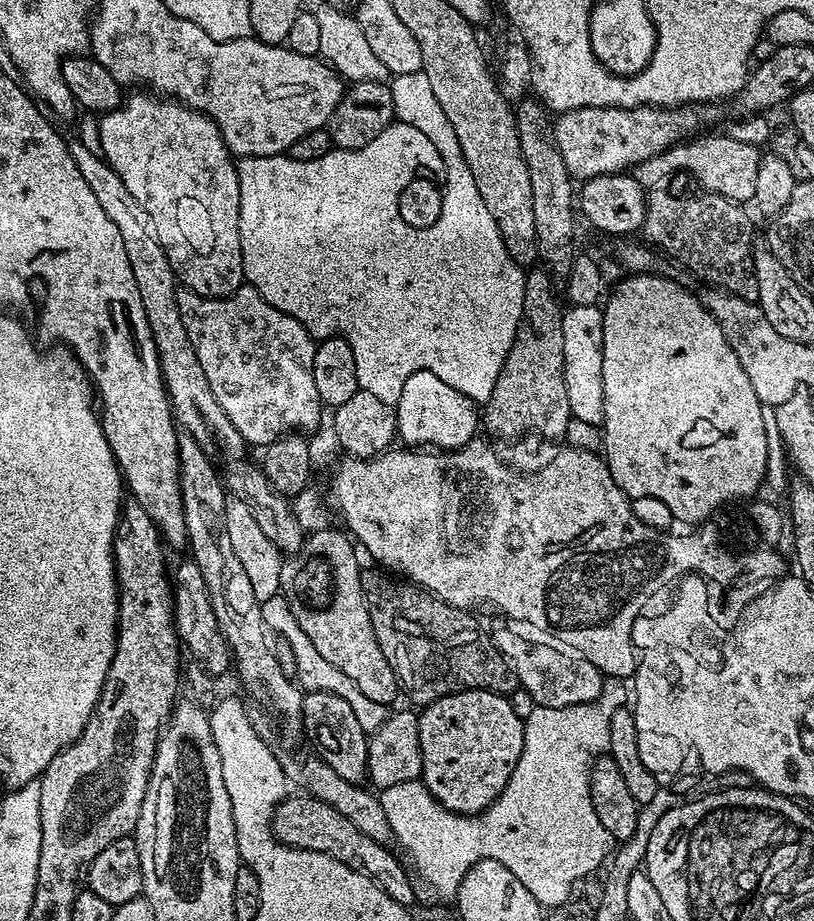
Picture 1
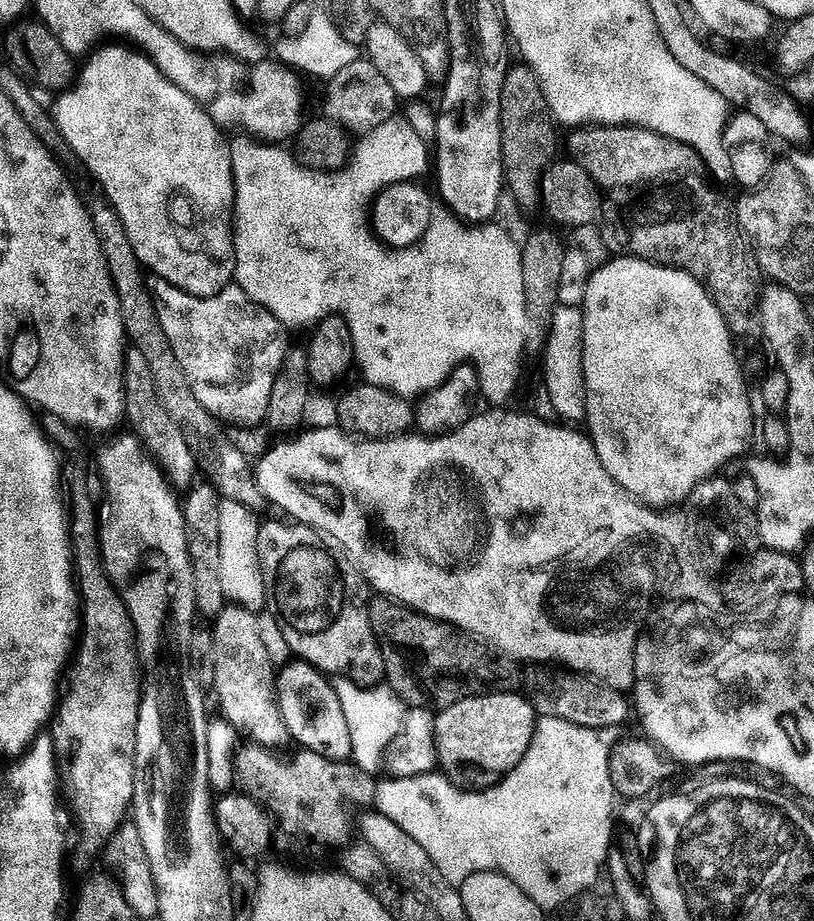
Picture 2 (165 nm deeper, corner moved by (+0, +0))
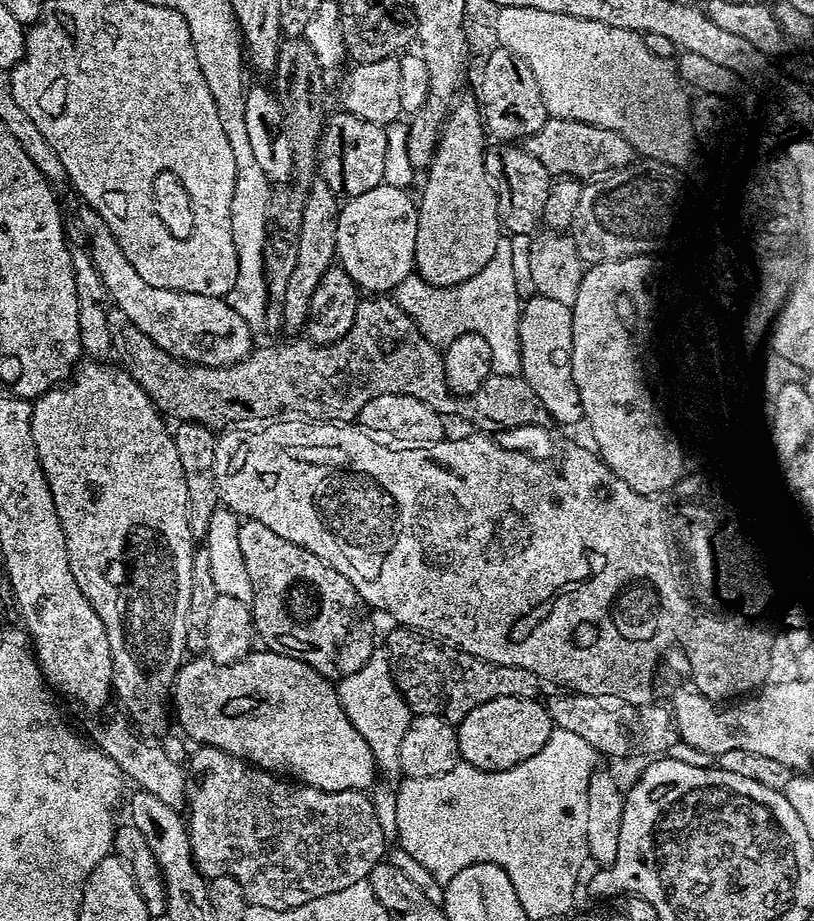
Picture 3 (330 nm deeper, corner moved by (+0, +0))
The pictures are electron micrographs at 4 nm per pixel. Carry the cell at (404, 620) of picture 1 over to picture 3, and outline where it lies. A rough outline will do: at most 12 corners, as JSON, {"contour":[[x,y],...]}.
{"contour":[[410,628],[386,649],[417,716],[456,726],[494,698],[534,700],[530,670],[490,664]]}

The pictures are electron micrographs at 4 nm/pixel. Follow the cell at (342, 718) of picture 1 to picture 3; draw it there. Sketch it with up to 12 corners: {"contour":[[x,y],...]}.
{"contour":[[293,656],[185,659],[197,745],[324,791],[378,776],[333,681]]}

